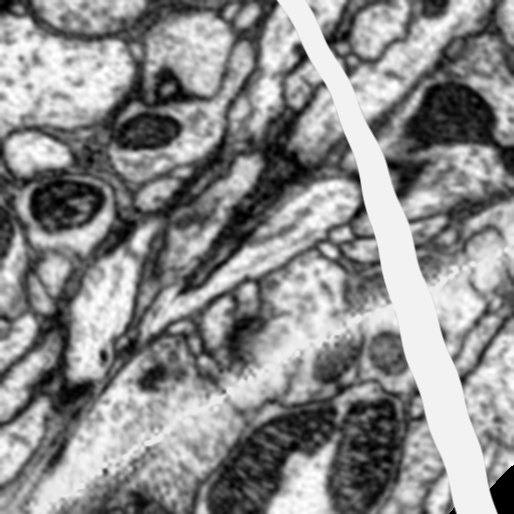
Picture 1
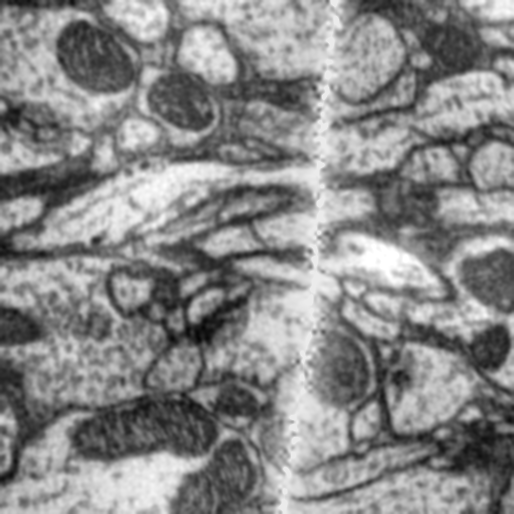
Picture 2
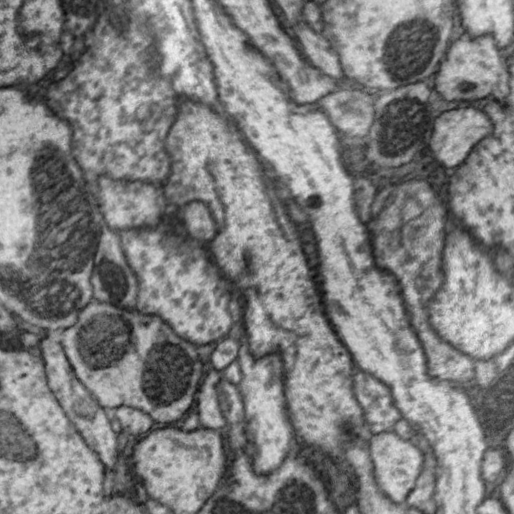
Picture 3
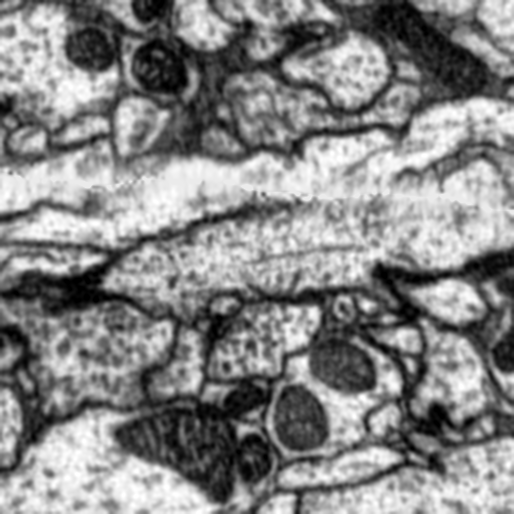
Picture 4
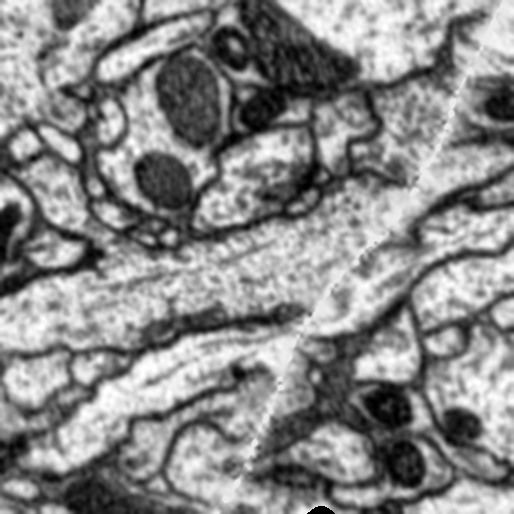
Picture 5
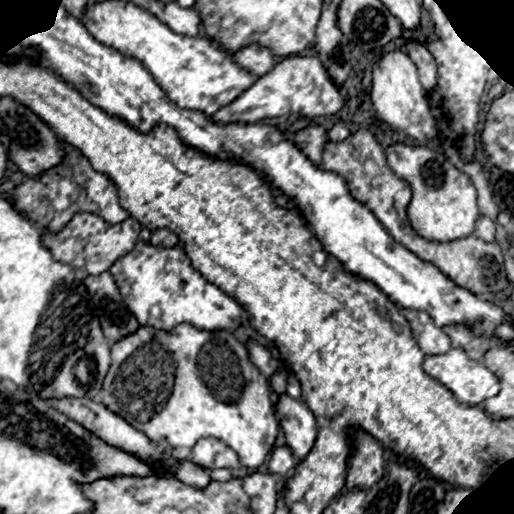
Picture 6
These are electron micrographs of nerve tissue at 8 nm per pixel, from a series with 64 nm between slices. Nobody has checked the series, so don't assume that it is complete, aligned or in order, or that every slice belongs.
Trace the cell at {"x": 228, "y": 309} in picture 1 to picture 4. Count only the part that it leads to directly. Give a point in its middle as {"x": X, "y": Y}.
{"x": 223, "y": 306}

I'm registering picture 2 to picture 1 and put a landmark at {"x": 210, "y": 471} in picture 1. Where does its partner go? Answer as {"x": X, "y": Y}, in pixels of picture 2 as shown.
{"x": 94, "y": 407}

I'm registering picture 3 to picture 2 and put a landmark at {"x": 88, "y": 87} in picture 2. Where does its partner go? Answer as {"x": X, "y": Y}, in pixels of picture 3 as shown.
{"x": 381, "y": 53}

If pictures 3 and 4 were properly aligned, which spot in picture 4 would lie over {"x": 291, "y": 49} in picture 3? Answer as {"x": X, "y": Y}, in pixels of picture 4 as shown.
{"x": 62, "y": 163}

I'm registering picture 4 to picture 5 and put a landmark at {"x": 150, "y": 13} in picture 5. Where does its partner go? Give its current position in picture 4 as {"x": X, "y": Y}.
{"x": 317, "y": 497}

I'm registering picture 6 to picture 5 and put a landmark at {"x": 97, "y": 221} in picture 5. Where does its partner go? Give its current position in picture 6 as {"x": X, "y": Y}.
{"x": 310, "y": 433}

